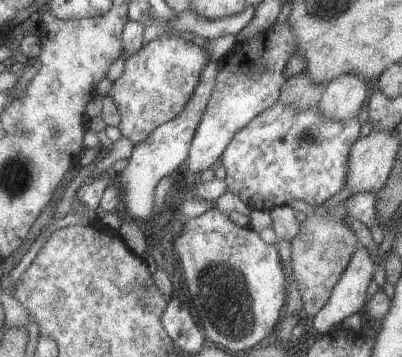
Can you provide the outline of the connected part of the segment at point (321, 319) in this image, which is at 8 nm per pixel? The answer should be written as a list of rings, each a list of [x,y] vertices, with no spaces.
[[[360,245],[355,249],[349,264],[340,274],[336,285],[332,288],[327,302],[316,312],[312,318],[312,327],[327,334],[347,316],[364,310],[369,299],[365,288],[373,278],[376,265],[367,250]]]

